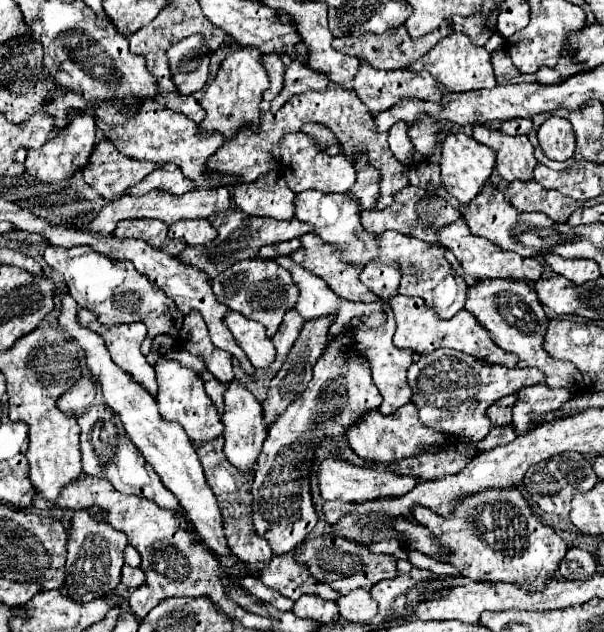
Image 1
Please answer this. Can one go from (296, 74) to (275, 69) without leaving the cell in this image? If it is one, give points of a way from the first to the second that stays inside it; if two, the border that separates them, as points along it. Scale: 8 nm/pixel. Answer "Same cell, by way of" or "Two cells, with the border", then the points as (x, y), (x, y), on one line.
Two cells, with the border (271, 103), (283, 90), (284, 74), (286, 71), (285, 61)

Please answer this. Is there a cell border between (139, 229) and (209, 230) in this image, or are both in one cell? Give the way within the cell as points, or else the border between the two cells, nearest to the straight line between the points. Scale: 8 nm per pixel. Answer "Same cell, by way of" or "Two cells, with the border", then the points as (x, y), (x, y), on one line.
Two cells, with the border (168, 224), (168, 234), (172, 238), (180, 238), (182, 240), (185, 240), (187, 242), (187, 245)

